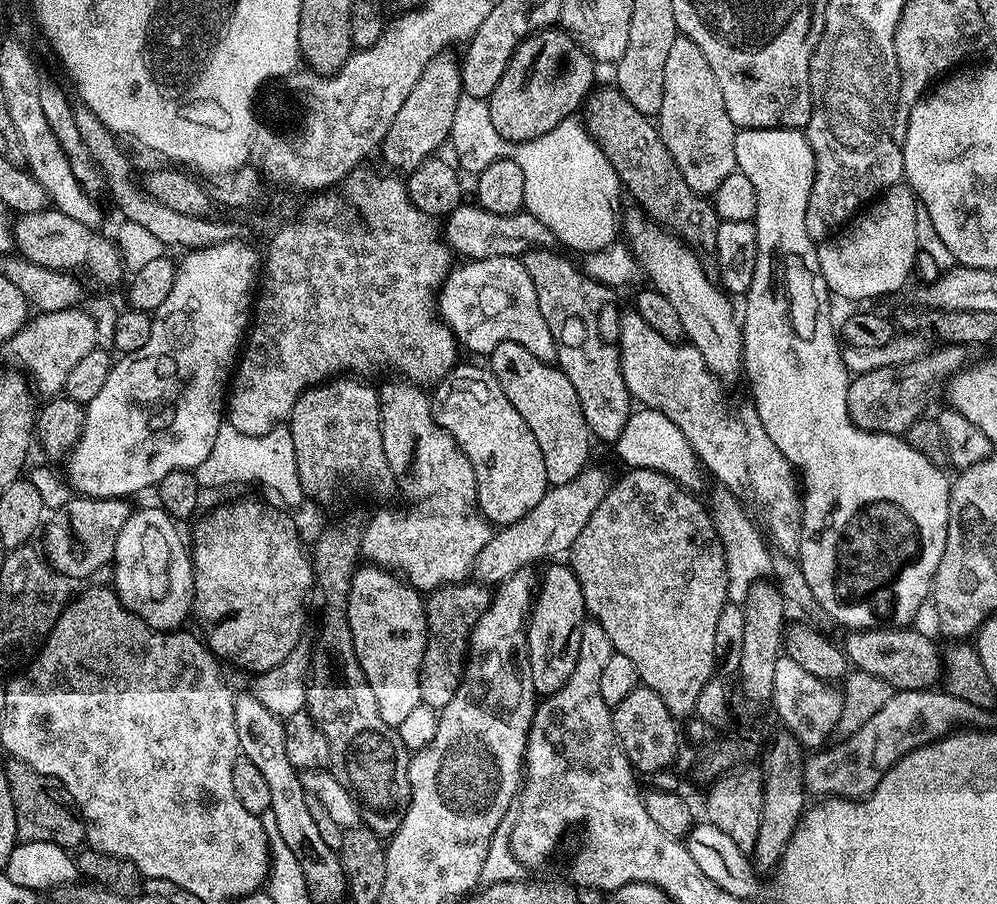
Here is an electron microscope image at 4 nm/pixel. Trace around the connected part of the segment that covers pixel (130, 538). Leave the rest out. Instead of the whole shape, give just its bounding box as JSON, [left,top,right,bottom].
[112,506,192,632]

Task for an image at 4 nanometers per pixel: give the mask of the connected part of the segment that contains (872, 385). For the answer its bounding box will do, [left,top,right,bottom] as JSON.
[846,354,944,437]

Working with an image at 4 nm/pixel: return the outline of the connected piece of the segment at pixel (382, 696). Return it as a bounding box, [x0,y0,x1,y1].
[346,574,428,729]

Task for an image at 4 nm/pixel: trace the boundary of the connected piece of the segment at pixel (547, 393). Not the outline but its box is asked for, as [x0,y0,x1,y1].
[490,342,590,485]

